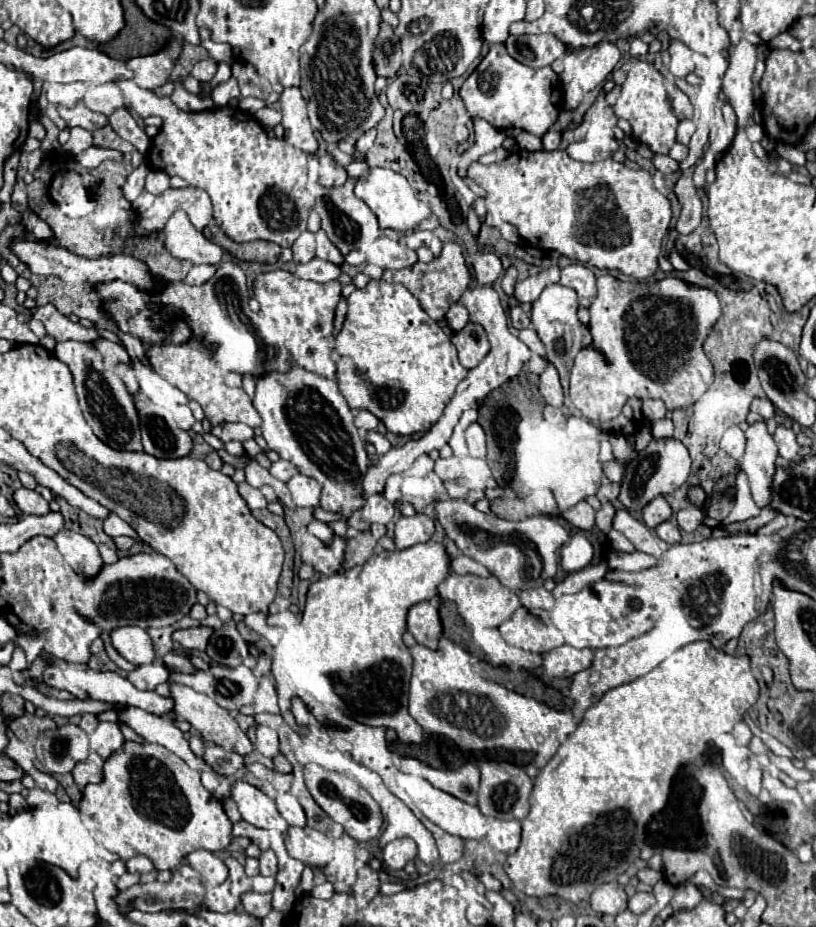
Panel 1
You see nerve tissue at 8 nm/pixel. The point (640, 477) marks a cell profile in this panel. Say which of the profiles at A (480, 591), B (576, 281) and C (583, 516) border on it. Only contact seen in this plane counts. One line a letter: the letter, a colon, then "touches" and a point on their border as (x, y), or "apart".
A: apart
B: apart
C: apart

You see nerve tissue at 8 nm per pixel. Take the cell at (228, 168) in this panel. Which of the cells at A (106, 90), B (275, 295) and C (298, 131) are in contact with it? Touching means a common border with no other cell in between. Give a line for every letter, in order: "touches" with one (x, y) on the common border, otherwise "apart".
A: touches (123, 94)
B: apart
C: touches (294, 146)

